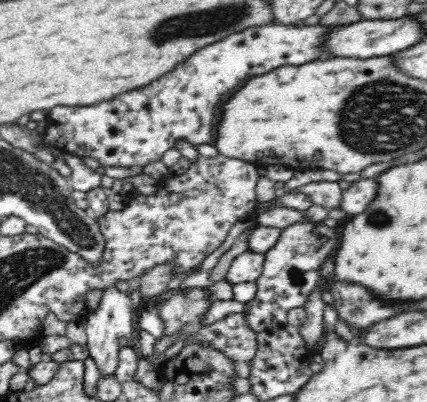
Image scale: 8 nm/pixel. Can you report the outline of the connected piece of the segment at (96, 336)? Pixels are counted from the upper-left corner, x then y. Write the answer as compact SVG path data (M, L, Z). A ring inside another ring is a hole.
M107 287L95 313L86 313L83 324L88 336L89 356L94 360L101 377L115 375L118 365L119 338L130 336L136 328L136 317L131 313L131 299L127 293L119 292L117 287Z

